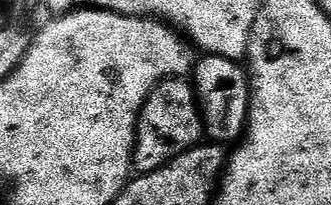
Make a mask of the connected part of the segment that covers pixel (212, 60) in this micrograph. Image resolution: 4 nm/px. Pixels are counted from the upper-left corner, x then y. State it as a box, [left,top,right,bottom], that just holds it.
[191,54,249,145]

